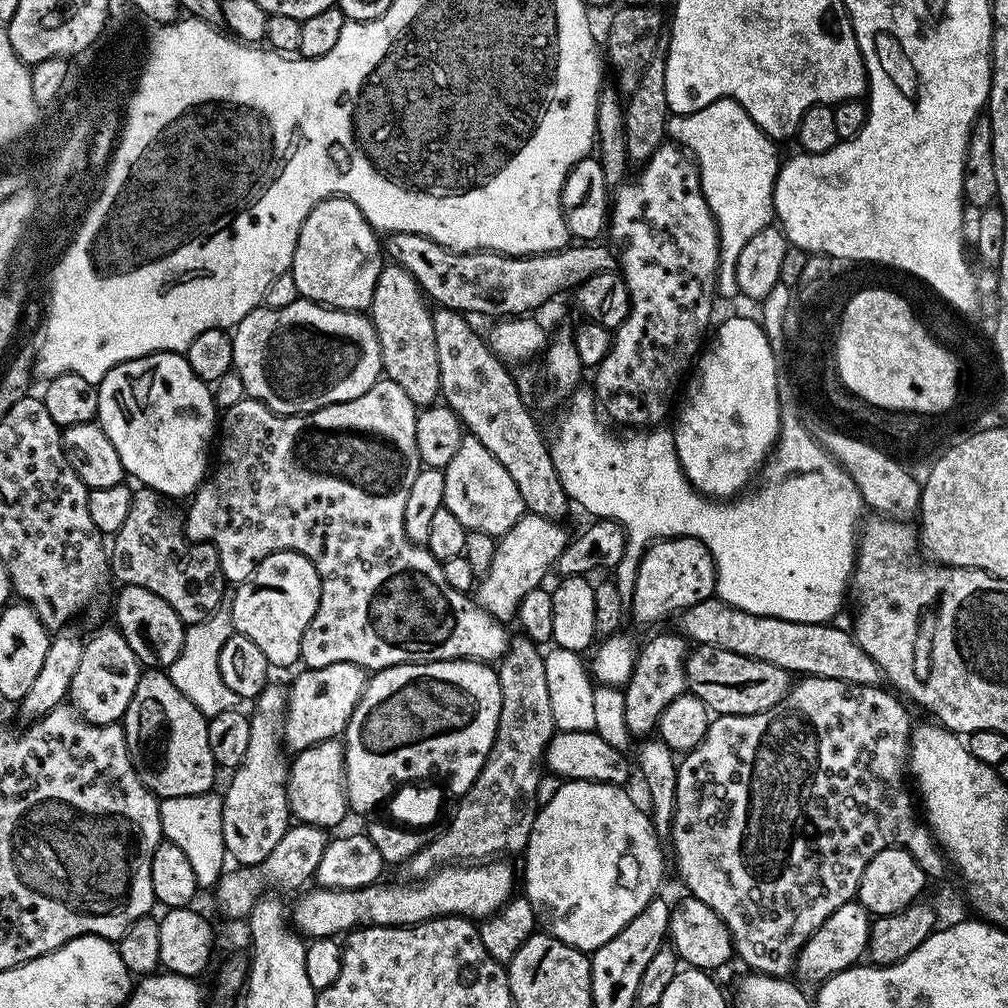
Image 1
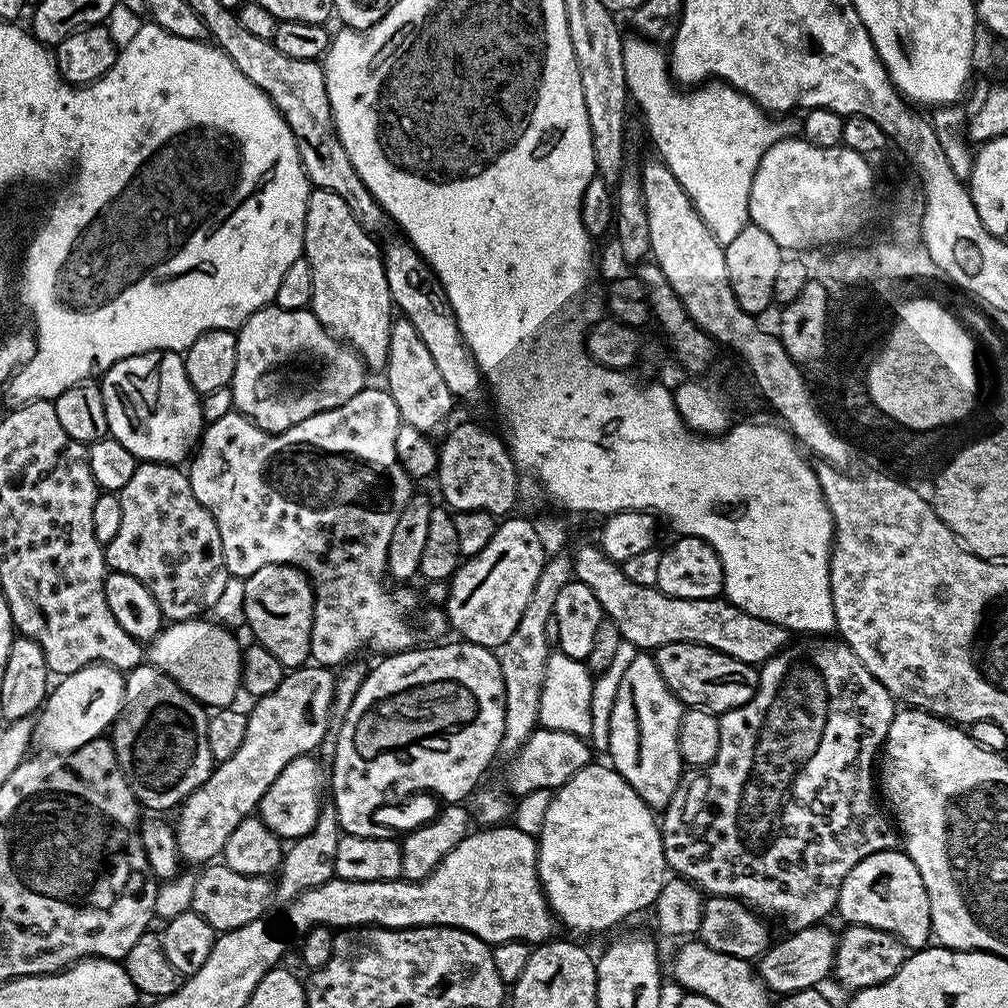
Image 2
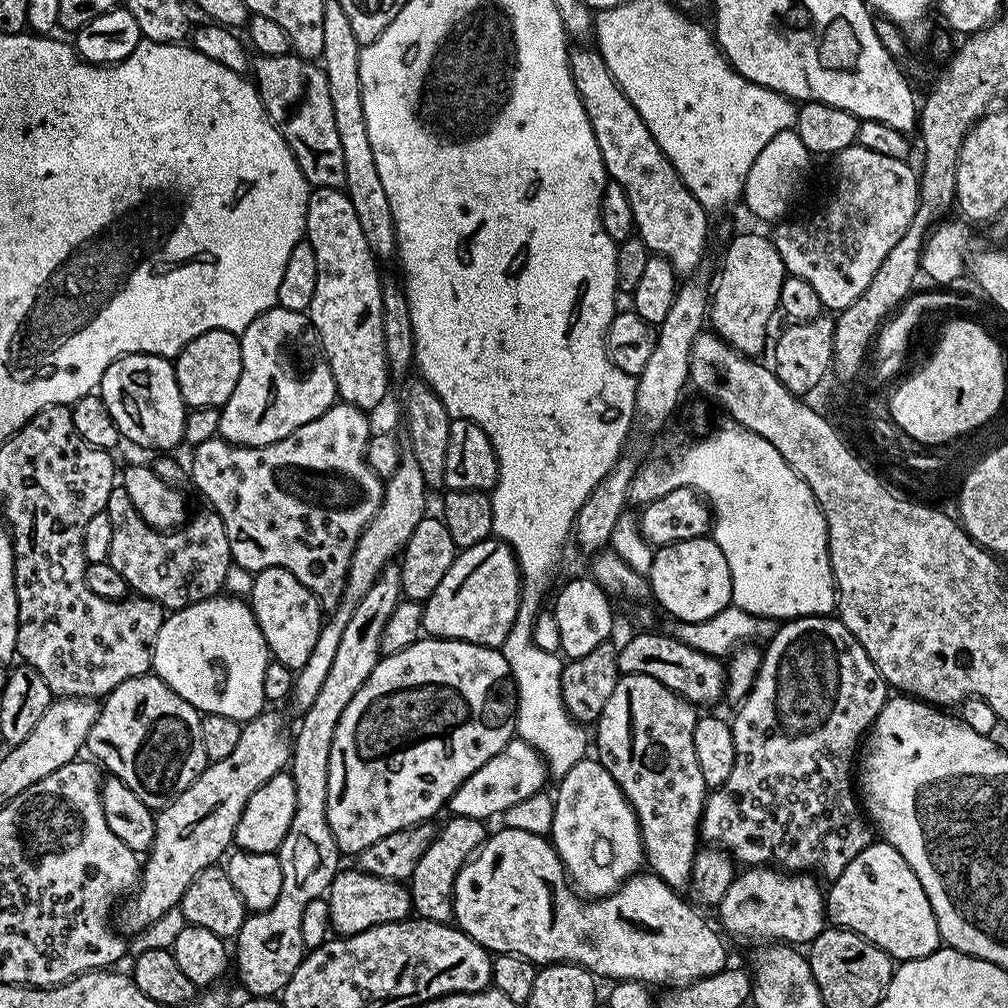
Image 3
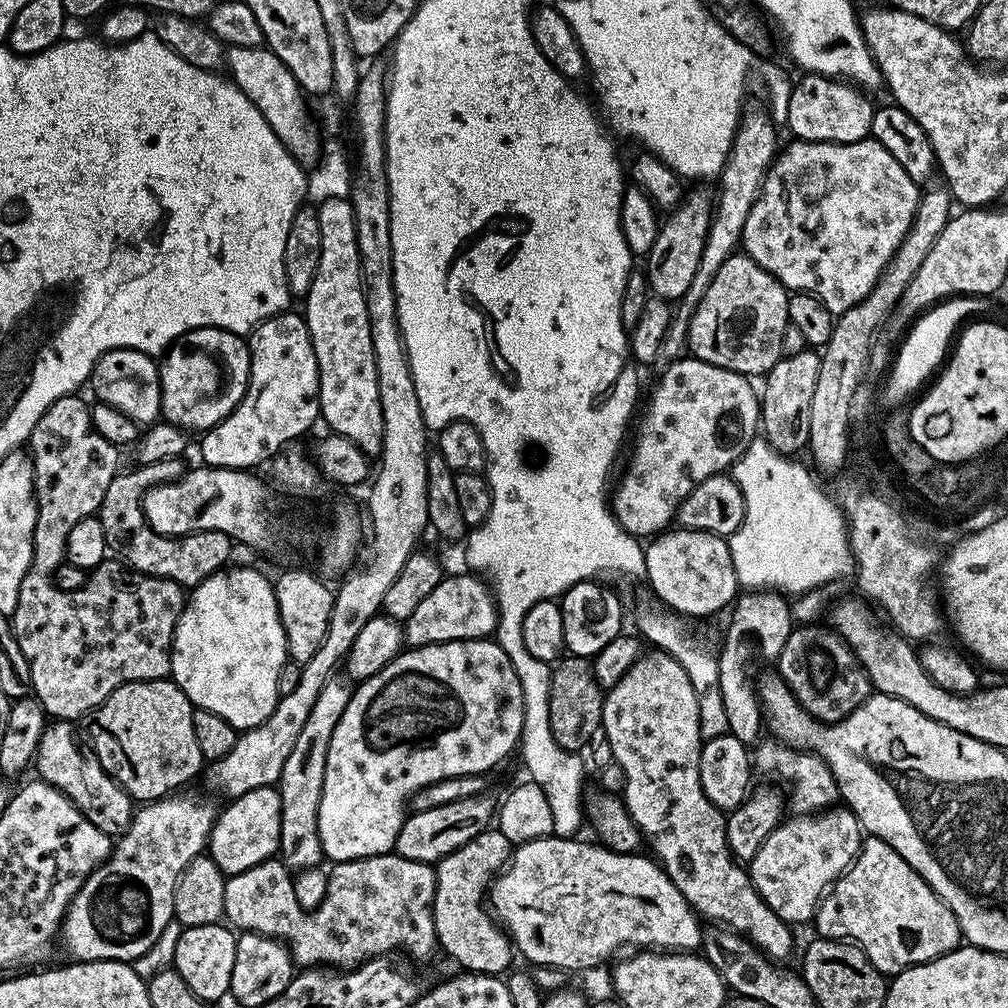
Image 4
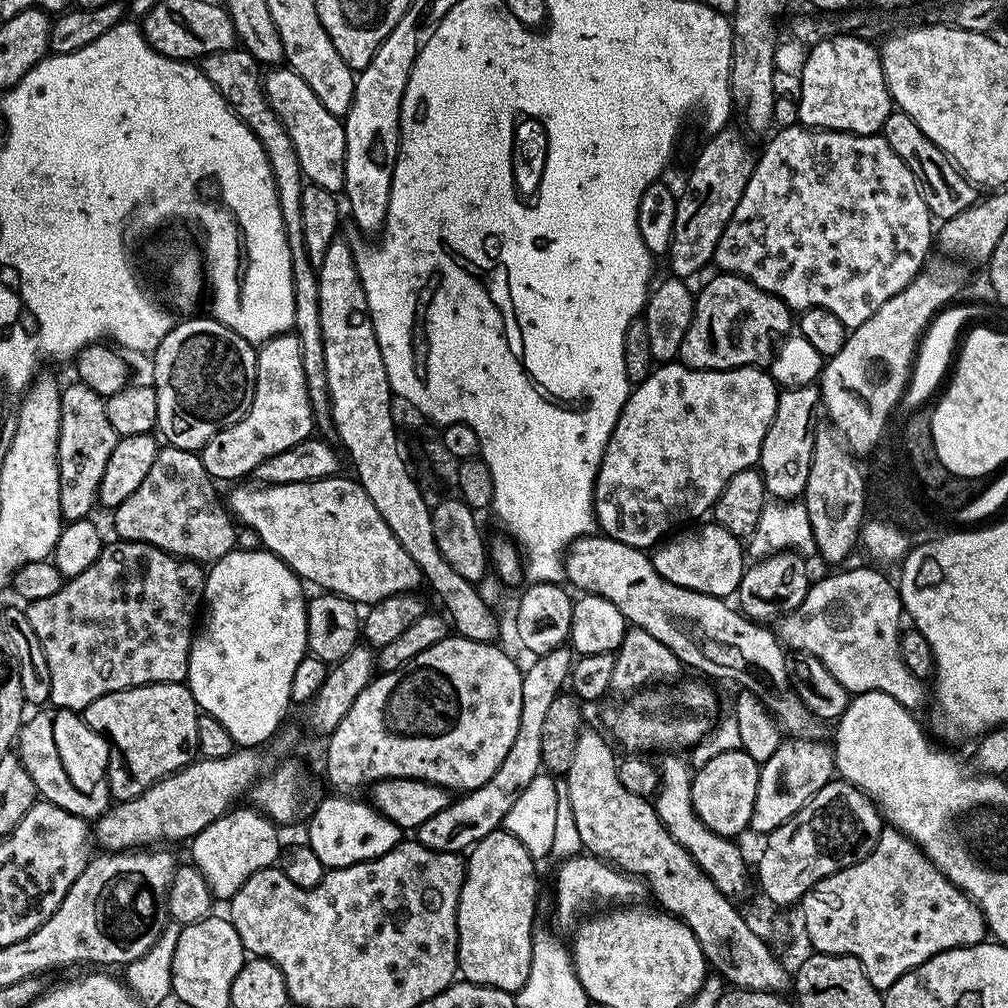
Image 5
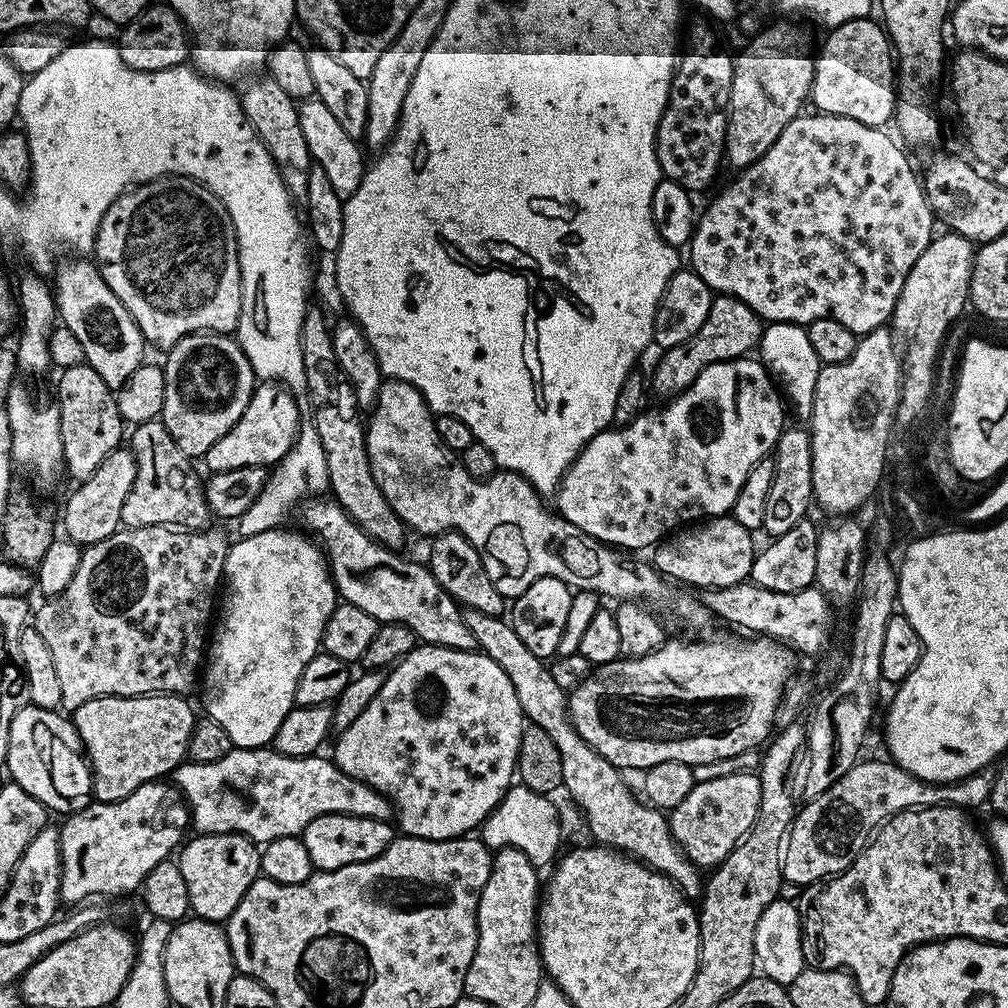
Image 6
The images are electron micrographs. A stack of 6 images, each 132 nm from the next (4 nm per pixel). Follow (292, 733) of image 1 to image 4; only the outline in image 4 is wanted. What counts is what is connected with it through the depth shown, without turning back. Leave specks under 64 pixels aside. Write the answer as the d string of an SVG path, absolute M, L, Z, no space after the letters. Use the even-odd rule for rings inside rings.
M176 794L173 795L171 798L161 798L159 800L153 800L151 802L145 803L143 806L137 807L132 818L132 824L124 831L124 835L119 837L119 839L115 841L111 856L109 856L103 864L98 865L96 869L91 872L91 874L86 878L86 882L81 886L79 894L77 894L76 897L72 899L72 904L68 907L68 912L66 913L66 915L64 915L64 922L62 925L62 940L64 936L64 948L66 951L69 952L70 955L72 955L69 957L71 957L73 961L83 962L85 960L122 960L125 962L135 962L137 959L139 959L140 956L146 954L146 952L150 950L150 948L154 946L156 942L158 942L159 935L162 934L167 924L174 919L172 915L172 911L174 910L174 890L176 889L178 878L182 874L182 870L186 870L186 866L188 865L188 863L192 861L195 856L201 855L201 853L203 853L205 849L207 849L208 836L212 832L212 827L214 826L214 822L216 821L216 817L218 815L217 805L212 805L210 801L199 800L199 798L196 796L180 795L184 794Z

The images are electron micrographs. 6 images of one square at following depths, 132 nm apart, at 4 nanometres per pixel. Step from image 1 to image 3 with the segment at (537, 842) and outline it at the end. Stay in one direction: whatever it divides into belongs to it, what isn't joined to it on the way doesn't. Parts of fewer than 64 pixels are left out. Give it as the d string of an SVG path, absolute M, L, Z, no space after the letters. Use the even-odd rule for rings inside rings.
M599 759L580 760L574 770L559 777L557 784L560 785L554 791L556 805L550 833L552 847L560 855L564 871L568 873L568 879L577 892L588 898L608 896L625 880L637 875L645 863L644 843L640 837L640 823L636 820L636 812L622 794L618 782L614 782L614 778L600 765Z

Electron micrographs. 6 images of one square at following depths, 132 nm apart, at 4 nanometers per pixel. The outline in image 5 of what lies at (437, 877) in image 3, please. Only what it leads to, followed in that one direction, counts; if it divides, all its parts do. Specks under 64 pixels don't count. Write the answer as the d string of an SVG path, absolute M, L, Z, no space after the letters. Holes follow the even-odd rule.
M497 830L486 834L472 845L466 856L464 881L458 898L458 950L456 966L467 983L497 988L503 992L518 993L526 986L530 974L532 930L536 920L536 864L537 861L514 838L514 834Z

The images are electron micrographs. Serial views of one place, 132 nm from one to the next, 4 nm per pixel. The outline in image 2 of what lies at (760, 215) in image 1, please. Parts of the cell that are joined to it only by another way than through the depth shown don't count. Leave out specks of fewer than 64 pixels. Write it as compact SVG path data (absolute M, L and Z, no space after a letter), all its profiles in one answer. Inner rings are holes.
M639 34L633 35L633 37L633 40L628 38L624 41L624 65L626 66L626 86L628 87L628 95L634 101L635 107L637 104L637 106L644 111L644 120L648 123L648 132L652 135L652 140L656 143L657 150L661 152L657 153L659 153L659 155L670 165L672 173L678 178L678 182L684 184L684 189L690 198L690 202L696 207L698 214L706 222L708 229L714 234L714 238L718 238L718 242L722 245L734 242L734 237L737 234L742 234L744 227L750 223L748 219L748 211L750 210L750 186L754 182L754 174L758 170L758 162L762 162L762 154L766 154L766 150L770 150L770 146L774 142L799 137L802 132L801 121L799 119L788 120L792 118L773 118L769 113L765 112L764 109L757 106L750 97L739 92L737 88L728 87L728 85L723 82L715 85L717 87L716 92L711 92L711 90L708 89L708 86L696 86L691 90L681 90L676 81L672 78L670 60L666 55L665 49L663 52L663 50L660 49L663 47L661 47L659 43L646 40Z

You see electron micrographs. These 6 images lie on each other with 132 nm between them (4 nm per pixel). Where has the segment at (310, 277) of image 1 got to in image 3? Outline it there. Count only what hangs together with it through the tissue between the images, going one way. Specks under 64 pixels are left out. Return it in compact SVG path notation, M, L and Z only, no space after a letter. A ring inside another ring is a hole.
M312 188L309 191L308 208L304 211L304 231L310 246L314 246L314 254L318 254L318 286L314 286L314 298L310 301L306 315L312 321L312 329L315 330L316 338L320 341L320 351L328 359L328 365L334 374L337 397L343 403L353 404L355 408L371 410L383 402L384 395L388 392L388 380L390 381L386 350L384 349L384 335L382 334L382 314L384 311L382 310L382 279L380 280L380 272L376 269L378 261L373 256L365 236L362 235L362 225L358 223L358 214L354 214L354 206L350 206L348 193L339 188Z

